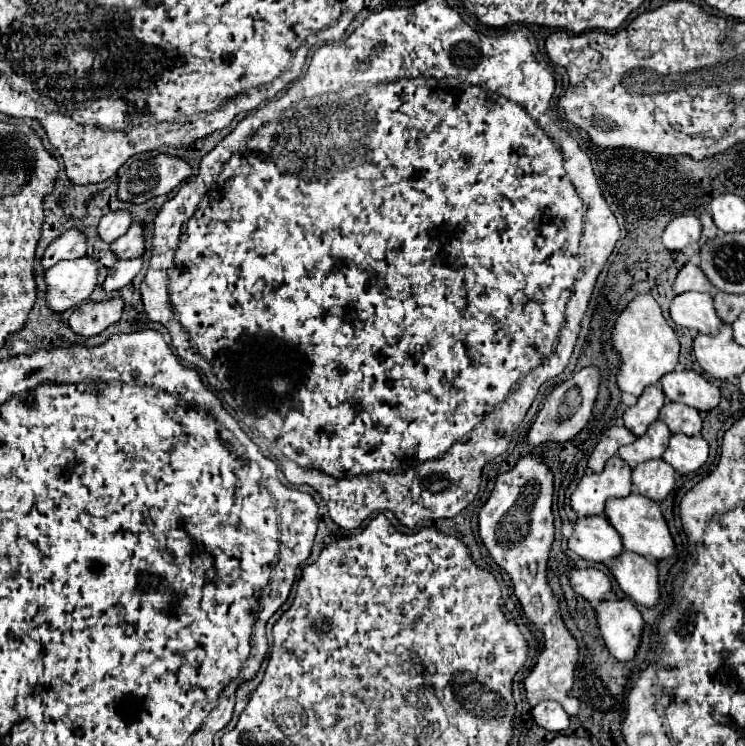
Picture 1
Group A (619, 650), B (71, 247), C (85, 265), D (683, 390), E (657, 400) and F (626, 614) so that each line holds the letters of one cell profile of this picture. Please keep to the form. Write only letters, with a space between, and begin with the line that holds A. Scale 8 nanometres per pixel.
A F
B
C
D
E

